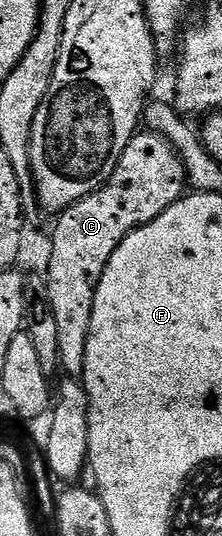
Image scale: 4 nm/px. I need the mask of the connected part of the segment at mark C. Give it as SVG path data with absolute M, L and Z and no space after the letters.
M138 131L133 141L123 150L111 178L101 188L96 188L87 198L75 202L67 211L56 217L57 225L53 228L53 245L49 248L49 272L47 279L51 290L51 310L55 310L55 323L59 333L59 368L66 377L81 378L85 375L87 362L87 334L91 330L91 310L95 310L95 290L111 254L136 228L149 224L163 210L167 210L176 200L187 192L187 177L181 161L181 153L171 147L167 138L157 132Z

